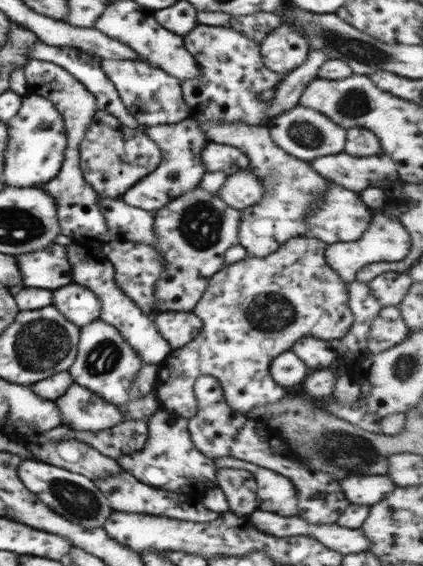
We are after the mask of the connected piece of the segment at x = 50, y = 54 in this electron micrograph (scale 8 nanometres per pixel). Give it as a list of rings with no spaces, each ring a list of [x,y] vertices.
[[[35,41],[33,44],[33,50],[31,50],[31,58],[58,64],[61,68],[64,68],[67,72],[70,72],[81,84],[85,85],[85,88],[89,92],[95,95],[95,102],[97,103],[98,110],[108,112],[109,114],[117,117],[125,126],[131,128],[139,128],[141,131],[145,130],[145,126],[137,122],[137,119],[133,118],[133,115],[129,114],[125,103],[121,100],[120,94],[115,88],[113,82],[109,80],[109,77],[103,72],[101,68],[101,59],[88,52],[81,51],[75,47],[69,46],[57,46],[45,44],[43,41]]]

